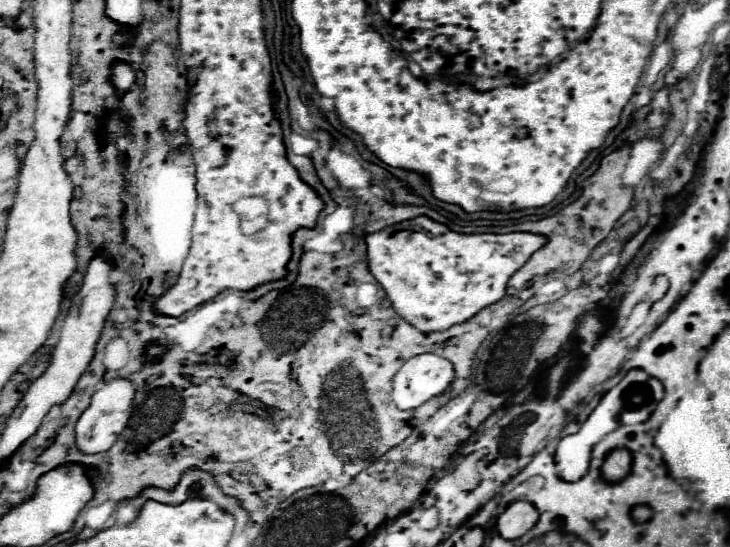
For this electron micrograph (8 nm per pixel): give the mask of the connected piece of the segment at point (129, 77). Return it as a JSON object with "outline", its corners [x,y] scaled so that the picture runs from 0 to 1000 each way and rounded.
{"outline":[[[164,113],[153,124],[153,154],[159,157],[162,172],[170,172],[173,165],[178,165],[184,146],[186,146],[186,135],[184,135],[184,124],[178,117]]]}

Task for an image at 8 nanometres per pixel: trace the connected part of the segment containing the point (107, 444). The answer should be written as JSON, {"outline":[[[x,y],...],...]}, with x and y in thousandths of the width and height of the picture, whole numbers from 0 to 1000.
{"outline":[[[159,691],[148,702],[142,702],[137,713],[126,720],[123,742],[110,757],[104,771],[104,819],[115,830],[134,830],[153,819],[162,793],[175,779],[175,768],[181,761],[181,735],[184,735],[186,709],[175,691]]]}

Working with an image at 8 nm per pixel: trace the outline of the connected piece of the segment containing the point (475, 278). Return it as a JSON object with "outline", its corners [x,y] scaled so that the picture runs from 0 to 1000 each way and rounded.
{"outline":[[[584,395],[542,410],[537,417],[501,428],[504,490],[518,519],[529,530],[540,567],[573,603],[611,603],[622,592],[633,592],[660,563],[682,552],[693,537],[699,505],[712,494],[721,475],[745,450],[748,435],[737,428],[625,428],[608,410],[600,410]]]}

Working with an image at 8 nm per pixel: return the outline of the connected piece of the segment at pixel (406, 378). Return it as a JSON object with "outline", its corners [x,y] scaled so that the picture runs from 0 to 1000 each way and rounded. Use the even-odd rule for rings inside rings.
{"outline":[[[595,662],[595,673],[545,676],[540,687],[540,735],[548,750],[567,750],[592,724],[605,720],[622,695],[616,662]]]}

